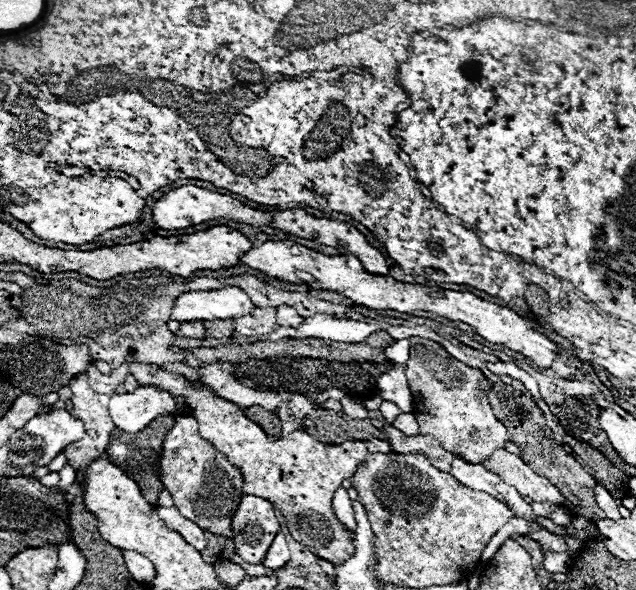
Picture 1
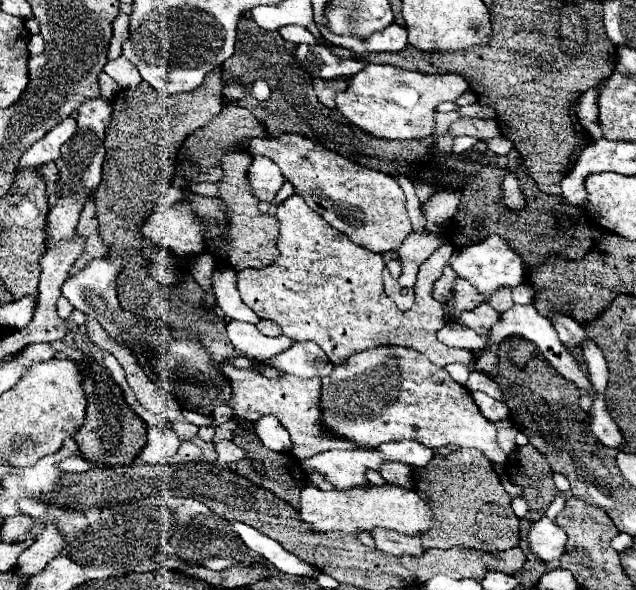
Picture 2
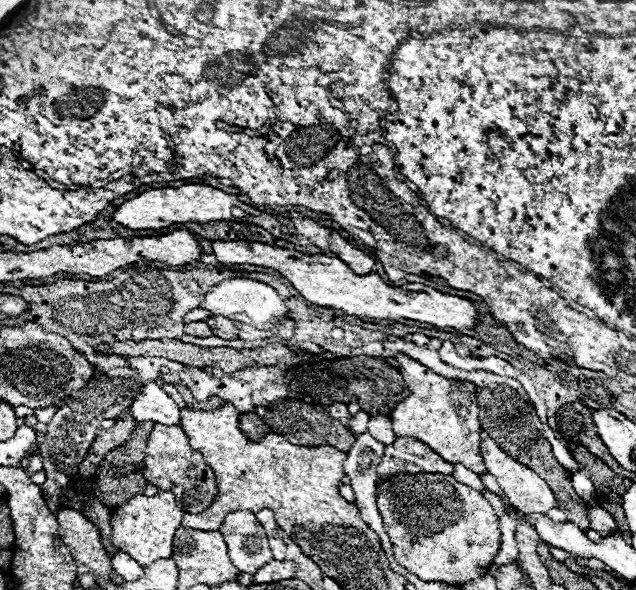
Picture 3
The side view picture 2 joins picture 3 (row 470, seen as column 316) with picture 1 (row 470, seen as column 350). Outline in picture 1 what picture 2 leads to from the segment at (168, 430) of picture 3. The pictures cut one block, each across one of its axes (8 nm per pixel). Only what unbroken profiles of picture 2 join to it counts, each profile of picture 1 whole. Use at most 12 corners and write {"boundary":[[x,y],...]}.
{"boundary":[[176,416],[160,480],[202,530],[232,538],[242,472]]}

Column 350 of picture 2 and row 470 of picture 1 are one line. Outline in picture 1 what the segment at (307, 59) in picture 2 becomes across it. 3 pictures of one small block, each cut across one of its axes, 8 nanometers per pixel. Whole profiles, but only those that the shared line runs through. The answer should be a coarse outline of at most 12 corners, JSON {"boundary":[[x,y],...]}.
{"boundary":[[70,464],[60,470],[58,488],[66,492],[76,482],[76,470]]}

